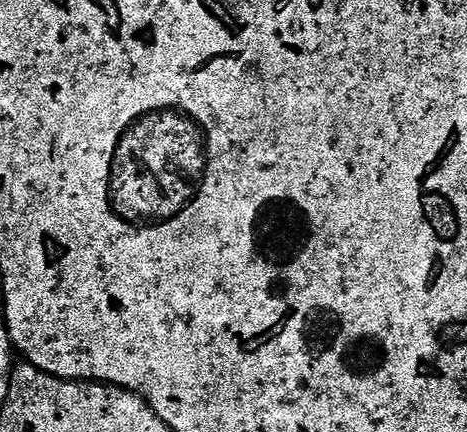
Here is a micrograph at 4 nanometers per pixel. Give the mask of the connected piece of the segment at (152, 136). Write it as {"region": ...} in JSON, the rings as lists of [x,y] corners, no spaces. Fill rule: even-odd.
{"region":[[[153,105],[153,109],[137,113],[113,141],[113,153],[109,153],[109,201],[133,227],[133,233],[165,229],[201,201],[205,181],[209,181],[209,165],[213,165],[213,149],[209,149],[205,121],[197,113],[189,113],[185,105]]]}

